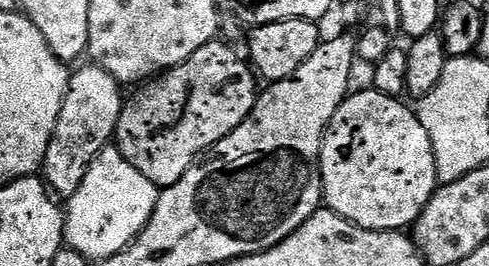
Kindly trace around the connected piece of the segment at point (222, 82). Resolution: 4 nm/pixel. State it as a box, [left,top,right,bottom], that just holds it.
[113,39,257,187]

